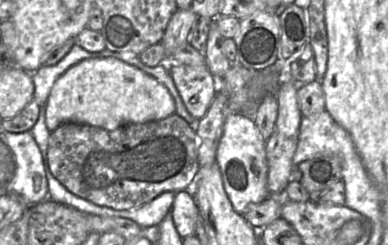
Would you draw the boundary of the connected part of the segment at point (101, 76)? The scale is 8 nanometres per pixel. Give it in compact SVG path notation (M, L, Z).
M113 57L90 58L73 65L55 81L45 105L45 123L50 132L64 123L115 130L126 124L161 120L175 110L168 89L139 68Z

